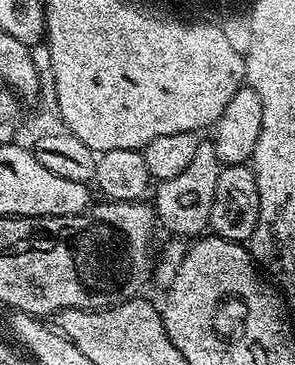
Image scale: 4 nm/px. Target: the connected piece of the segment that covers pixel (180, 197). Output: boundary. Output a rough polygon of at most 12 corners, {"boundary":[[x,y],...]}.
{"boundary":[[201,142],[189,167],[153,188],[160,225],[175,238],[208,231],[224,165]]}

